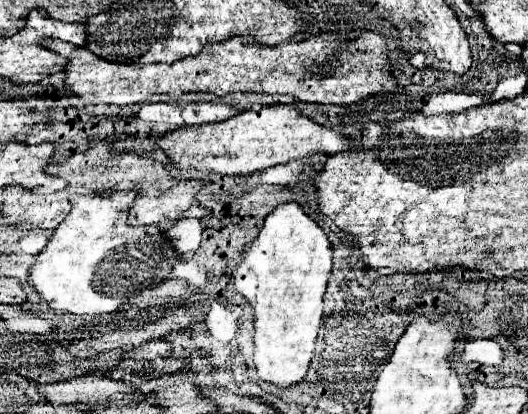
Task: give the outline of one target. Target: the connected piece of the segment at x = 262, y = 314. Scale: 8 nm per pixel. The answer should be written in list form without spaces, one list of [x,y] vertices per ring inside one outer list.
[[[284,202],[276,206],[266,218],[264,226],[260,228],[258,236],[246,244],[240,254],[240,262],[234,268],[234,288],[244,294],[248,304],[254,308],[254,364],[258,370],[258,378],[264,382],[272,382],[276,386],[290,386],[302,382],[306,370],[312,360],[314,340],[318,334],[318,326],[324,312],[324,292],[332,270],[332,242],[328,240],[326,232],[302,210],[298,202]]]

